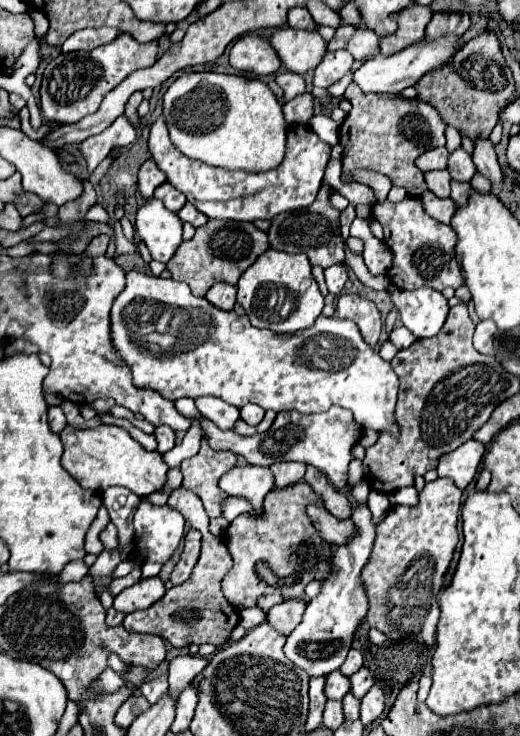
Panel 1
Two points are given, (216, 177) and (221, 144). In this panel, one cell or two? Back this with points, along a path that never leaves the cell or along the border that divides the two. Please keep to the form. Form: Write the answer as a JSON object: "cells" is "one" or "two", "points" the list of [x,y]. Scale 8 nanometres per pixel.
{"cells":"two","points":[[181,151],[185,156],[193,160],[200,160],[211,166],[228,168],[230,171],[257,172]]}

